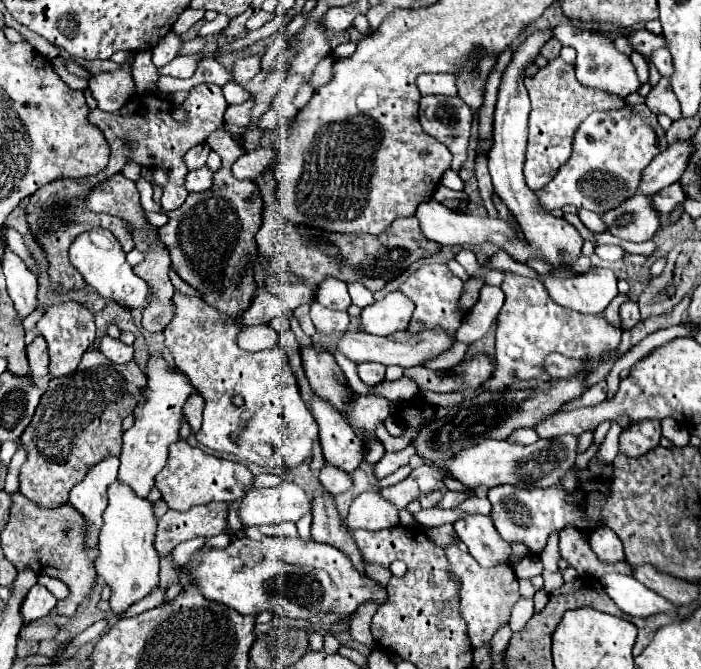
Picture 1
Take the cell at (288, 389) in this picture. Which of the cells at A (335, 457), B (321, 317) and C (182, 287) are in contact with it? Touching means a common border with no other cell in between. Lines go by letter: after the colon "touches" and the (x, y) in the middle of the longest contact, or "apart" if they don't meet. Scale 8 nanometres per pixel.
A: touches (314, 419)
B: apart
C: touches (189, 295)

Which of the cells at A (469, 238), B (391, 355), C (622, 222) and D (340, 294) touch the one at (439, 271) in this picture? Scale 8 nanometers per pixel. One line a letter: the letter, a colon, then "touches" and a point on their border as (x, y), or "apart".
A: apart
B: touches (431, 329)
C: apart
D: apart

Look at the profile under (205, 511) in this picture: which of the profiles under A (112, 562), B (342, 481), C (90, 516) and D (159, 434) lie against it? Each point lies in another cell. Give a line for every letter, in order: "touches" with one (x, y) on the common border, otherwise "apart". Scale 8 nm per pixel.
A: touches (155, 539)
B: apart
C: apart
D: apart

